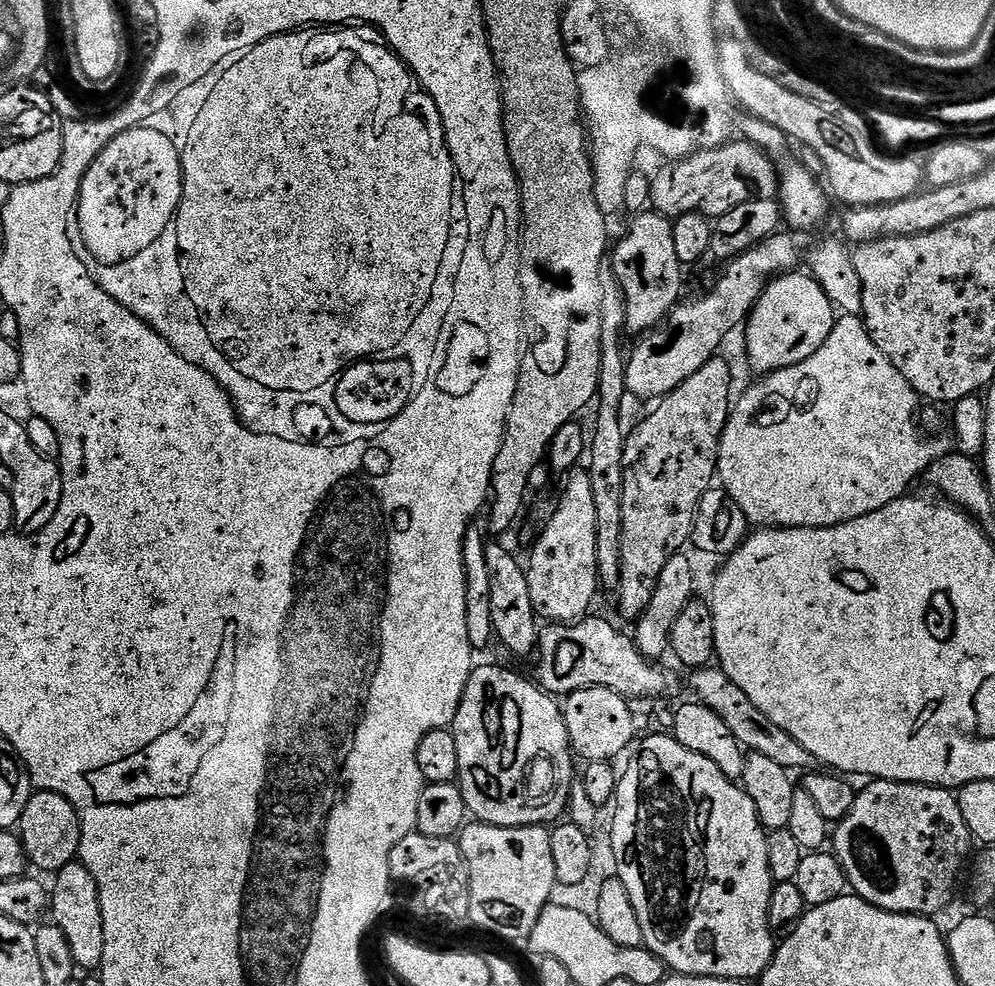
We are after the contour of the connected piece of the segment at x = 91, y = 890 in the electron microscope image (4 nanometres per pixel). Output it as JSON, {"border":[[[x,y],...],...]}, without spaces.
{"border":[[[73,862],[55,873],[56,885],[50,888],[51,923],[66,934],[70,950],[74,954],[77,969],[99,969],[102,954],[106,950],[106,934],[102,930],[102,902],[98,898],[98,882],[84,864]]]}

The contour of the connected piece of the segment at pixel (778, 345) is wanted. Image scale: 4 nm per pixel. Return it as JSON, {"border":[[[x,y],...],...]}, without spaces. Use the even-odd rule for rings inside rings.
{"border":[[[797,270],[769,280],[747,318],[743,329],[744,344],[748,347],[748,360],[756,374],[798,366],[798,362],[806,362],[806,358],[830,338],[838,319],[837,309],[833,308],[830,298],[826,298],[818,281],[802,273]]]}

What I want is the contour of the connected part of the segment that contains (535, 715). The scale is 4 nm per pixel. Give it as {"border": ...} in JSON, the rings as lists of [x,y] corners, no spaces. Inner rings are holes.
{"border":[[[484,664],[481,668],[480,665],[473,667],[470,678],[466,682],[466,690],[462,694],[462,702],[458,706],[458,714],[450,726],[450,730],[454,734],[454,742],[458,742],[458,770],[460,771],[458,783],[462,794],[466,798],[469,813],[481,824],[493,824],[503,828],[525,828],[531,824],[548,826],[563,817],[560,815],[563,814],[564,807],[567,806],[568,799],[572,796],[572,775],[575,774],[576,768],[572,765],[574,753],[566,730],[561,705],[549,693],[545,692],[539,684],[533,682],[529,677],[528,680],[524,676],[519,676],[516,672],[511,672],[508,668],[499,668],[496,664]]]}

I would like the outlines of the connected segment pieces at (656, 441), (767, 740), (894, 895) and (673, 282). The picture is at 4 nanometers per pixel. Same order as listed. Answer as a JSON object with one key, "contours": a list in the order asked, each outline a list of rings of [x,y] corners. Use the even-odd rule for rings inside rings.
{"contours":[[[[713,358],[709,364],[702,366],[702,370],[698,370],[698,374],[694,374],[694,378],[682,382],[682,386],[663,397],[655,405],[657,408],[633,432],[631,429],[627,433],[624,441],[624,501],[618,589],[620,612],[624,616],[639,618],[646,610],[662,570],[689,543],[696,511],[717,479],[716,463],[720,453],[720,439],[728,425],[730,401],[733,399],[732,368],[720,359]]],[[[718,666],[697,668],[689,676],[692,677],[689,678],[688,684],[696,695],[693,697],[710,710],[714,710],[714,714],[718,714],[718,718],[722,718],[722,722],[730,726],[730,734],[734,734],[734,738],[738,738],[740,745],[748,752],[763,754],[792,774],[796,774],[799,768],[812,770],[817,767],[818,762],[814,754],[810,754],[806,746],[801,746],[797,740],[790,738],[790,734],[786,734],[782,726],[774,726],[774,722],[770,722],[770,718],[766,718],[766,714],[762,714],[762,710],[758,710],[758,706],[754,706],[754,702],[746,698],[746,693],[739,686],[734,686],[734,682],[730,682],[728,675]]],[[[873,779],[863,789],[857,791],[856,801],[846,814],[843,820],[839,821],[834,828],[834,844],[836,849],[834,855],[844,868],[844,873],[848,876],[851,891],[860,896],[863,900],[872,904],[875,908],[881,908],[884,912],[903,912],[905,916],[927,916],[935,917],[935,912],[940,912],[952,900],[952,895],[956,892],[956,883],[960,880],[960,871],[964,868],[964,863],[968,860],[968,855],[974,849],[974,841],[966,822],[962,818],[962,810],[958,810],[958,802],[955,795],[949,789],[935,788],[929,784],[911,784],[910,782],[898,782],[897,780],[878,780]]],[[[645,210],[632,222],[632,229],[621,238],[616,253],[615,248],[611,253],[610,268],[618,274],[626,294],[627,331],[643,334],[651,332],[680,303],[685,269],[674,250],[673,221],[669,217]]]]}

